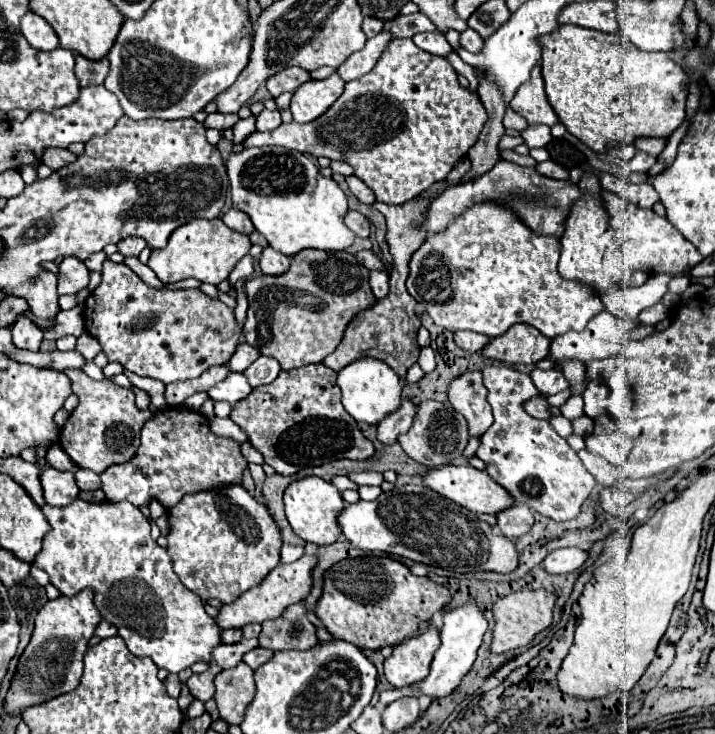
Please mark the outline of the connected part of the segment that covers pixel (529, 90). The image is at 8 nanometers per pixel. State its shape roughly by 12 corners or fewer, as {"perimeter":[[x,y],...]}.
{"perimeter":[[540,65],[518,87],[510,107],[530,125],[556,125]]}

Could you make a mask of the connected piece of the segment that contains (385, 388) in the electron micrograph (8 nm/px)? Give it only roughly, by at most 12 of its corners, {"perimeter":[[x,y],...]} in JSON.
{"perimeter":[[378,359],[338,371],[344,409],[378,425],[402,403],[402,385]]}

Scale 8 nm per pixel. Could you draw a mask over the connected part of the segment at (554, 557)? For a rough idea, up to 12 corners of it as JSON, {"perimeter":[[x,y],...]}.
{"perimeter":[[570,547],[550,553],[548,573],[572,573],[588,561],[588,551]]}

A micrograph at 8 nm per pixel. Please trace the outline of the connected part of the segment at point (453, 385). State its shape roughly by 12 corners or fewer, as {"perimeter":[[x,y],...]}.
{"perimeter":[[480,371],[448,383],[448,401],[470,437],[494,423]]}

